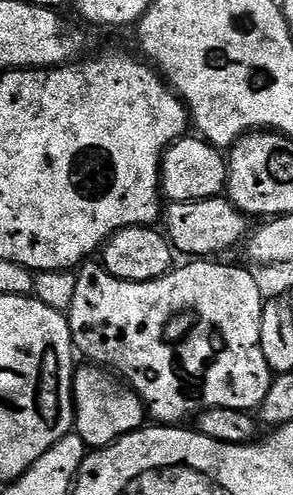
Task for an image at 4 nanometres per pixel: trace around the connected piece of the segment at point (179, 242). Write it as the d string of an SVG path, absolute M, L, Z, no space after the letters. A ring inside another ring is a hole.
M215 198L213 200L193 200L183 204L171 203L170 209L165 209L164 220L166 216L166 228L164 235L170 241L175 253L186 255L186 258L218 258L221 252L226 252L229 248L234 248L243 243L248 236L248 217L246 213L241 212L236 205L231 204L229 199Z

